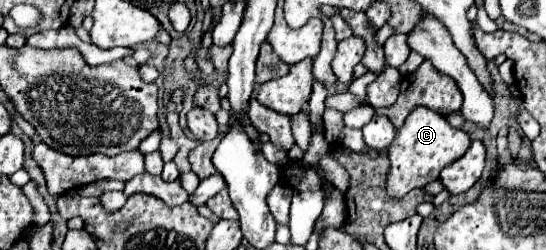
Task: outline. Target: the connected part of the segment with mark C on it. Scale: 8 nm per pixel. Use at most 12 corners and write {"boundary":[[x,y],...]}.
{"boundary":[[416,106],[388,148],[386,190],[402,198],[440,178],[470,134]]}

